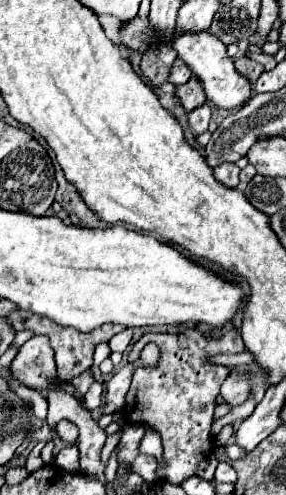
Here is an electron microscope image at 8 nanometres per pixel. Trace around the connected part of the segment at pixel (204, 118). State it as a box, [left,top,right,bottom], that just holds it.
[189,103,211,137]

